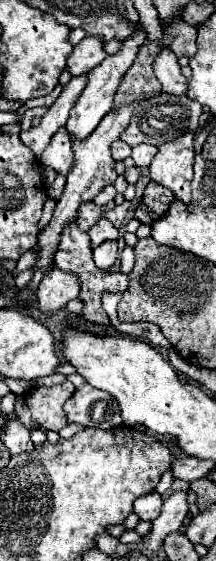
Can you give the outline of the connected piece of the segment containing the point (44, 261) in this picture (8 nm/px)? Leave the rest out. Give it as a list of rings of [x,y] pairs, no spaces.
[[[125,104],[125,106],[117,108],[117,110],[111,110],[99,122],[99,126],[91,132],[91,136],[87,140],[81,140],[81,142],[75,142],[73,144],[75,166],[73,166],[71,174],[67,176],[67,186],[63,190],[63,196],[57,200],[57,206],[53,210],[51,222],[41,230],[39,240],[35,244],[37,262],[33,266],[33,272],[37,272],[37,270],[49,272],[53,268],[53,254],[55,254],[55,248],[59,248],[59,236],[61,236],[61,232],[63,232],[63,228],[67,224],[71,224],[71,222],[77,220],[79,204],[85,204],[87,200],[93,200],[107,184],[113,184],[115,182],[117,172],[115,172],[115,160],[111,158],[111,142],[115,142],[121,136],[121,132],[127,128],[127,124],[131,120],[131,110],[133,108],[137,108],[137,104]]]

